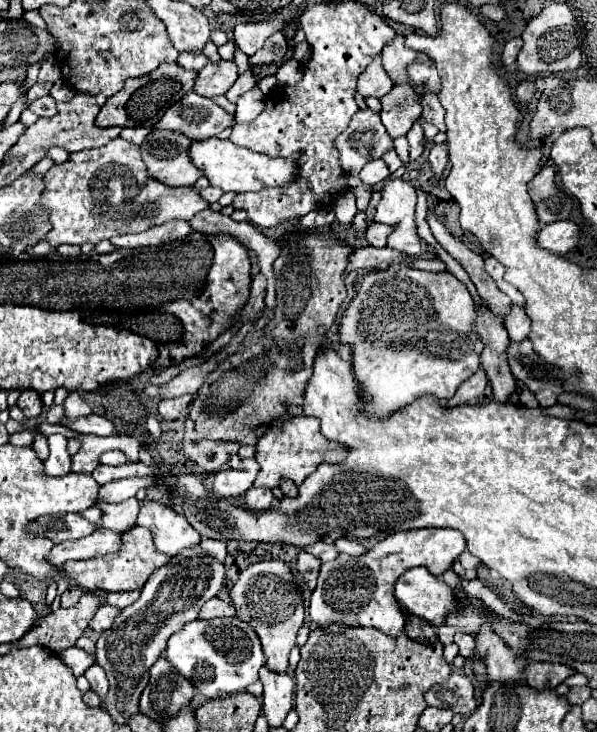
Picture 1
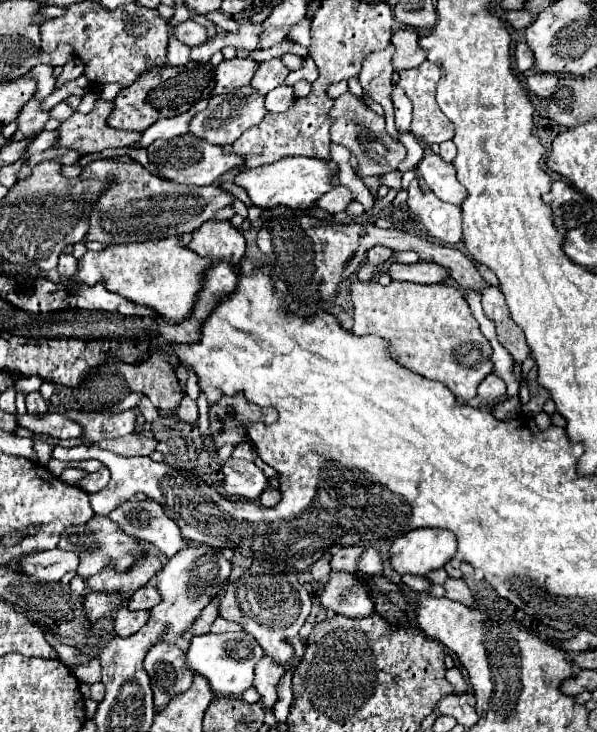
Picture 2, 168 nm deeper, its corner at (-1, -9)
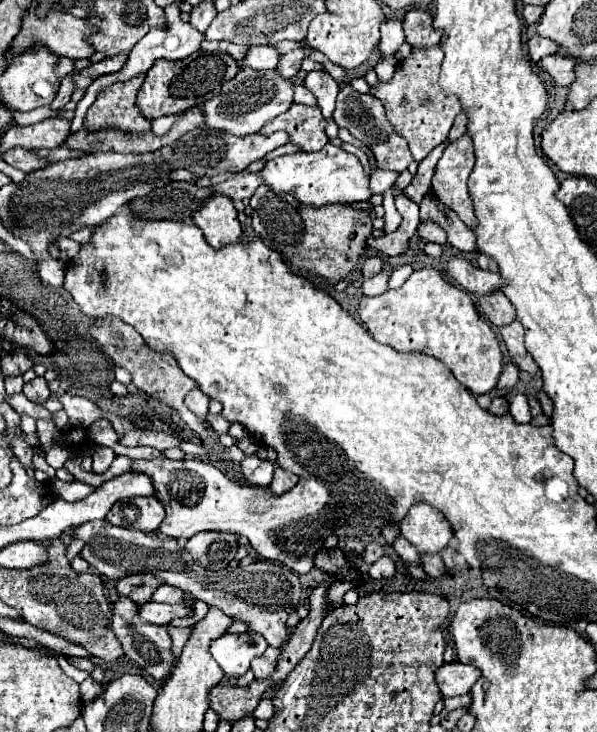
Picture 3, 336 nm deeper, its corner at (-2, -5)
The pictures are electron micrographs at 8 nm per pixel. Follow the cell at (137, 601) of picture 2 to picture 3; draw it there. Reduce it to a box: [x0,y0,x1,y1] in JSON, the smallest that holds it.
[152,584,186,604]

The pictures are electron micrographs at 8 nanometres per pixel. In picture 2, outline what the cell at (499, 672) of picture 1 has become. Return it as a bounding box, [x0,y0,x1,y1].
[445,578,475,608]

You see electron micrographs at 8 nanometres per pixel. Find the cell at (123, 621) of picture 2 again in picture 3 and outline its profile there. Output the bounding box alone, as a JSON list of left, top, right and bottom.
[140,602,188,626]

